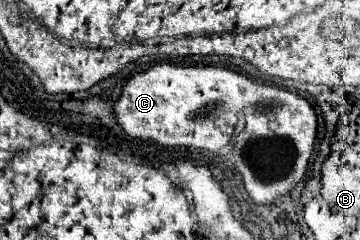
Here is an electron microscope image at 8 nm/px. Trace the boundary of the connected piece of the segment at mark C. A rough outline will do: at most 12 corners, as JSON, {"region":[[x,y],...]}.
{"region":[[155,64],[113,116],[201,148],[259,206],[305,180],[317,116],[218,66]]}

